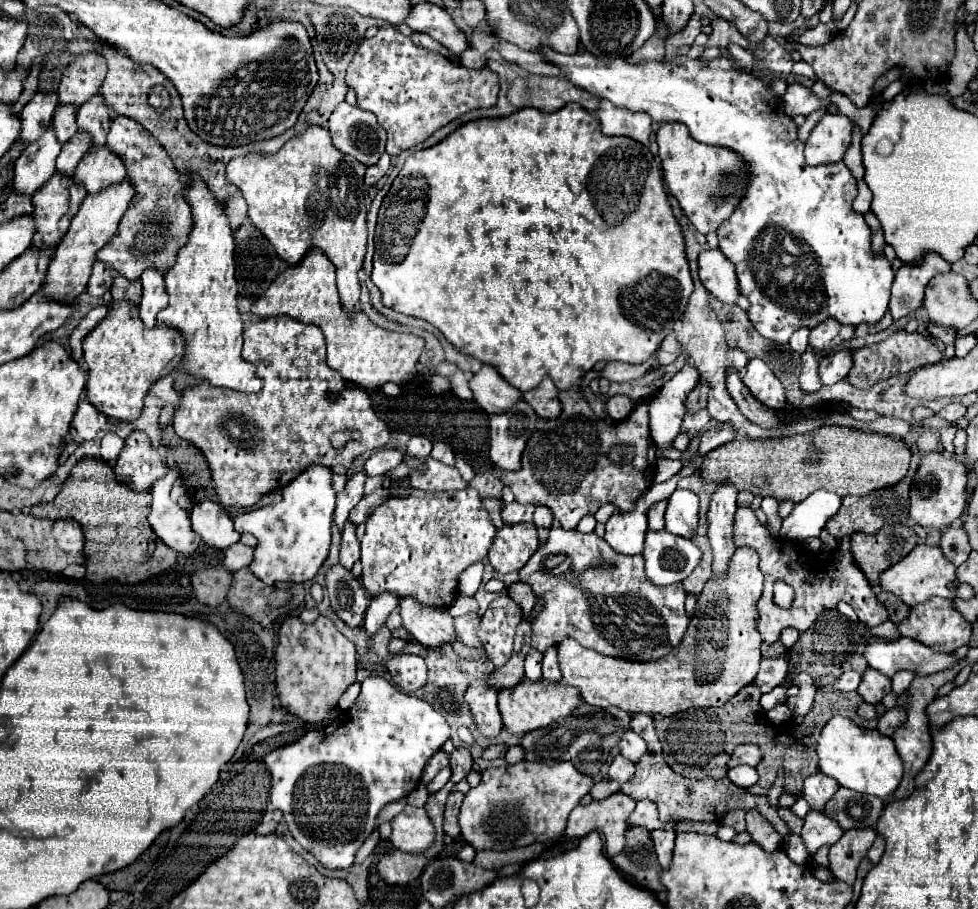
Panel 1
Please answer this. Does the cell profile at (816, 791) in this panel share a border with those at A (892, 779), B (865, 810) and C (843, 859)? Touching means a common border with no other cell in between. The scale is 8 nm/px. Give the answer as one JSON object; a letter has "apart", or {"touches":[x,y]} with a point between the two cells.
{"A":{"touches":[831,777]},"B":{"touches":[830,797]},"C":"apart"}

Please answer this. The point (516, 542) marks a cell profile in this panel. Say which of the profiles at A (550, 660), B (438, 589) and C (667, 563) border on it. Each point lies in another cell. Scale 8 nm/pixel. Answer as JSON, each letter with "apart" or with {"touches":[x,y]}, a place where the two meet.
{"A":"apart","B":{"touches":[490,543]},"C":"apart"}

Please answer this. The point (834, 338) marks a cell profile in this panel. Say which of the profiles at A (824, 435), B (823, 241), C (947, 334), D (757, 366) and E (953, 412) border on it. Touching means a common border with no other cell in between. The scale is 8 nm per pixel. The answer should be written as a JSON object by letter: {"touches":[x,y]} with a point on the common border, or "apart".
{"A":"apart","B":{"touches":[835,319]},"C":"apart","D":"apart","E":"apart"}

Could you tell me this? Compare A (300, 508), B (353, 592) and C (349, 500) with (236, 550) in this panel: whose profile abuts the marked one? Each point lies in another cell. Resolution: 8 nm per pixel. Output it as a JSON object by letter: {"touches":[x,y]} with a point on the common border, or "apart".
{"A":{"touches":[252,556]},"B":"apart","C":"apart"}

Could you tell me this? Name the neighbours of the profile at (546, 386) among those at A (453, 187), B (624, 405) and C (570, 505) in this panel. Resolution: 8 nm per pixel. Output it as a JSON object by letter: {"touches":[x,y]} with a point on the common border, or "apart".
{"A":{"touches":[541,380]},"B":"apart","C":{"touches":[560,404]}}

